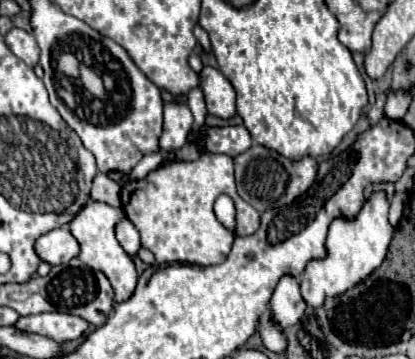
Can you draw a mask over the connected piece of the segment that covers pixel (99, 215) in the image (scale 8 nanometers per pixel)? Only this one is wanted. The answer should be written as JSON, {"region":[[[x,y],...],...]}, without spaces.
{"region":[[[91,202],[91,206],[87,206],[87,210],[81,210],[75,216],[75,220],[71,222],[71,232],[81,244],[79,258],[87,266],[91,266],[93,270],[101,270],[109,278],[109,282],[115,290],[115,302],[117,304],[121,304],[133,296],[137,286],[137,278],[139,278],[139,274],[135,270],[135,260],[121,248],[121,244],[115,238],[115,226],[123,218],[125,218],[125,212],[121,208],[113,208],[105,202]]]}

